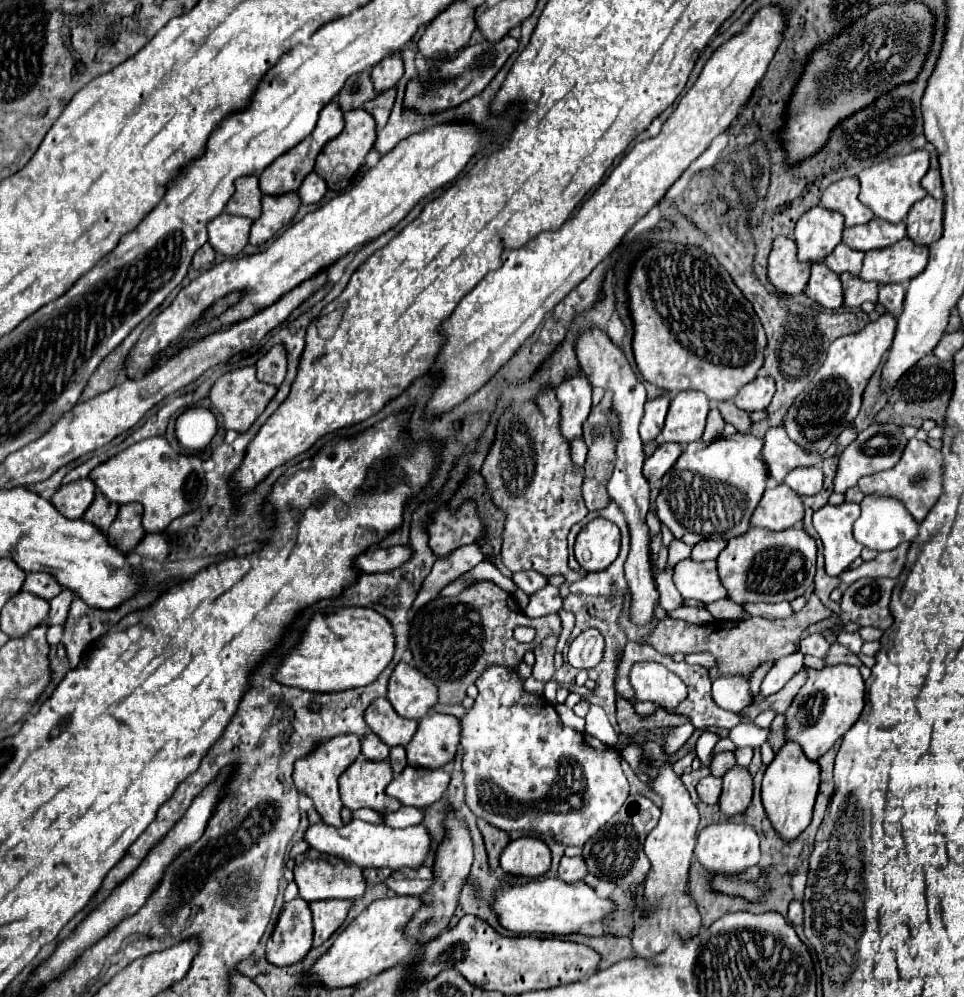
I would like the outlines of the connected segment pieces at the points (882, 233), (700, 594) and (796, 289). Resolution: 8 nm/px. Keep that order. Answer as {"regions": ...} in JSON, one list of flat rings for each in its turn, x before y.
{"regions":[[[874,218,868,224,862,226,852,226,844,230,842,242,854,250,876,250,876,248,886,248,892,246,894,242,902,240,906,236,906,226,904,222,892,224,880,218]],[[686,558,674,566,674,584,684,598,694,598,704,604,716,602,726,596,724,586,718,580,716,562,694,562]],[[778,236,768,258,768,280,778,292,800,294,804,292,808,278,810,264,798,262,794,240,788,236]]]}

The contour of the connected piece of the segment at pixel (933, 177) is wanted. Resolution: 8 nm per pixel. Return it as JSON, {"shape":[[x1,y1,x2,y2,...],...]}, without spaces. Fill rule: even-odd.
{"shape":[[936,156,930,158,930,170,928,174,922,178,922,188,934,196,934,198,942,198,944,192,942,192,942,180,940,180,940,166,938,166,938,160]]}

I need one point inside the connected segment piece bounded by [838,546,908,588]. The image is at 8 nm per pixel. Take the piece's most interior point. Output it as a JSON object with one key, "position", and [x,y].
{"position":[888,564]}

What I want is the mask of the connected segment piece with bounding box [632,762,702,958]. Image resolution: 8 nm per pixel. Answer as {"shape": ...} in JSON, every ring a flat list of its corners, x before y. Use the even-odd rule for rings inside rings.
{"shape":[[664,762,658,768,656,778,648,780,648,786,662,798,662,816,658,826,646,836,644,844,644,852,652,866,642,882,644,910,632,936,632,948,640,958,652,958,654,954,666,950,674,932,680,932,682,938,692,938,702,926,698,906,688,890,688,870,696,842,696,828,700,822,698,808,680,776,672,770,672,762]]}

